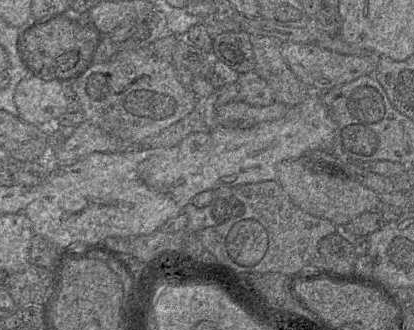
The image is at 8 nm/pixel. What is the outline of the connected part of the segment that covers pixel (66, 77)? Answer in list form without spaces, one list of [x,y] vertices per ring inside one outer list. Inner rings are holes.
[[[61,17],[30,30],[19,44],[19,52],[34,72],[68,82],[93,63],[95,42],[96,33],[92,29],[77,25],[69,17]]]

